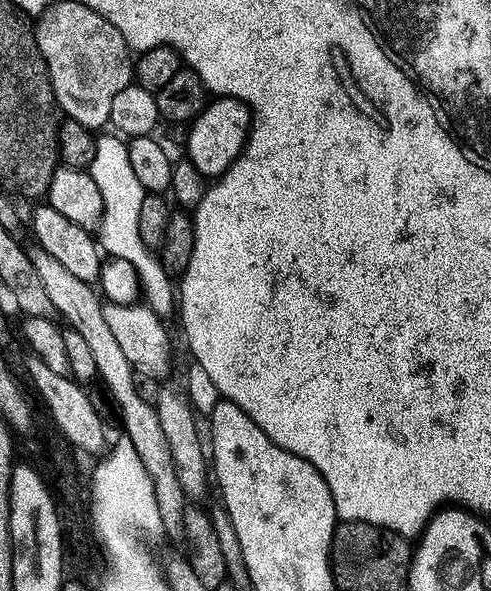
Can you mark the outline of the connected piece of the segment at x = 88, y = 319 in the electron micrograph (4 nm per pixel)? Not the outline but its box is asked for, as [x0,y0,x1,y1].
[28,245,187,541]

